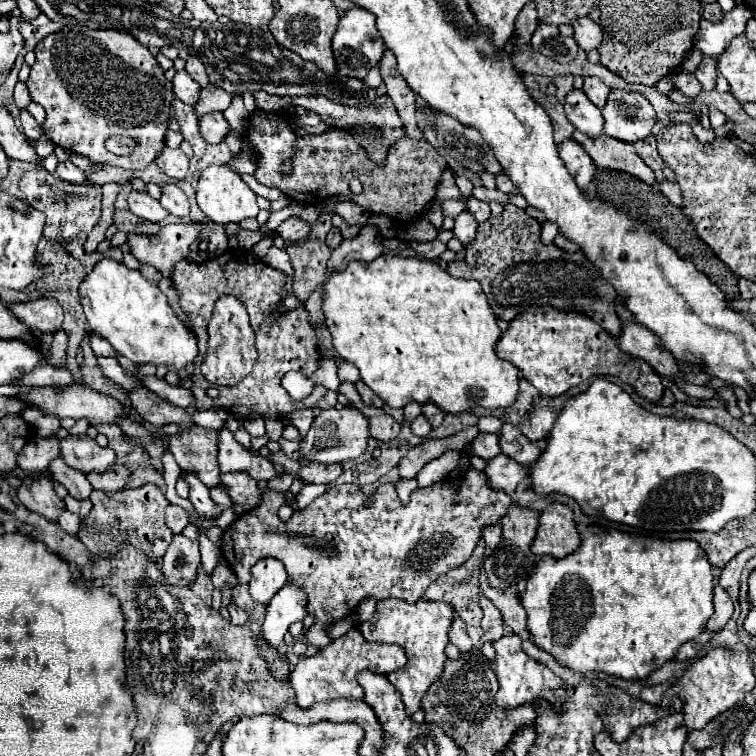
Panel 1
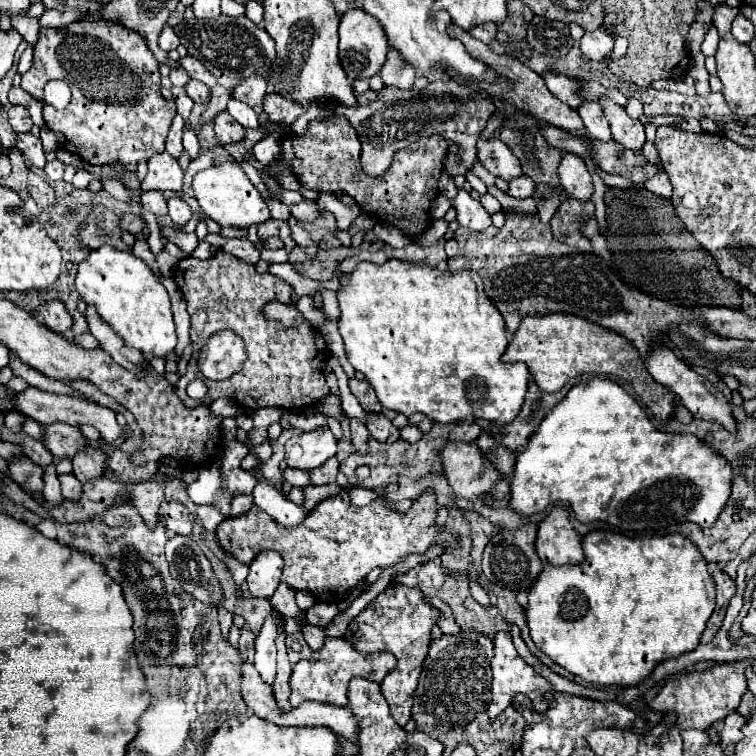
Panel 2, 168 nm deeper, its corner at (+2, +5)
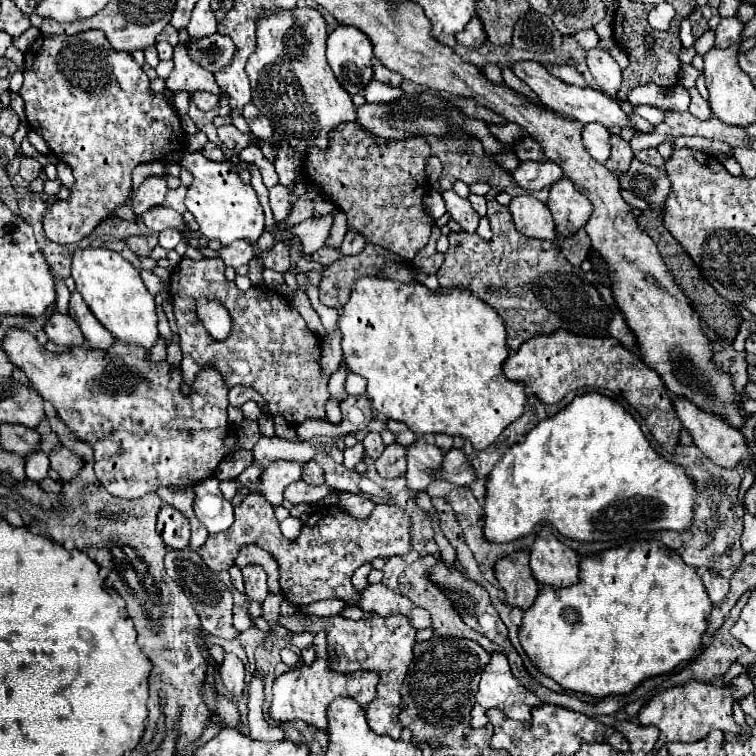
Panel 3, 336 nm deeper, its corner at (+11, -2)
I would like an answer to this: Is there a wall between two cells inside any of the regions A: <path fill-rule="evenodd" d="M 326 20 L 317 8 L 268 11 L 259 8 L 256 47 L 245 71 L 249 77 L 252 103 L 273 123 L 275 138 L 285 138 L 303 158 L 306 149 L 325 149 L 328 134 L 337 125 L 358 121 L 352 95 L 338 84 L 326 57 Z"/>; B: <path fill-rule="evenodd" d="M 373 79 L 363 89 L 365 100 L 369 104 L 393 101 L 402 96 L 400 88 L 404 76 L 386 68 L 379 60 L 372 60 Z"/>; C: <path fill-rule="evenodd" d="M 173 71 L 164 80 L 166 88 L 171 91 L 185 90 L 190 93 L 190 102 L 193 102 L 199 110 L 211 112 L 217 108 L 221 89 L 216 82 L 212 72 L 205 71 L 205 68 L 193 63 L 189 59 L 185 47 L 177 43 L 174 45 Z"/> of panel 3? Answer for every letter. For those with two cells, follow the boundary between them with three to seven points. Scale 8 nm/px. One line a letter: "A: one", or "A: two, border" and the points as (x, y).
A: one
B: two, border (373, 79), (389, 86), (399, 87)
C: two, border (190, 93), (195, 90), (202, 90), (218, 96)

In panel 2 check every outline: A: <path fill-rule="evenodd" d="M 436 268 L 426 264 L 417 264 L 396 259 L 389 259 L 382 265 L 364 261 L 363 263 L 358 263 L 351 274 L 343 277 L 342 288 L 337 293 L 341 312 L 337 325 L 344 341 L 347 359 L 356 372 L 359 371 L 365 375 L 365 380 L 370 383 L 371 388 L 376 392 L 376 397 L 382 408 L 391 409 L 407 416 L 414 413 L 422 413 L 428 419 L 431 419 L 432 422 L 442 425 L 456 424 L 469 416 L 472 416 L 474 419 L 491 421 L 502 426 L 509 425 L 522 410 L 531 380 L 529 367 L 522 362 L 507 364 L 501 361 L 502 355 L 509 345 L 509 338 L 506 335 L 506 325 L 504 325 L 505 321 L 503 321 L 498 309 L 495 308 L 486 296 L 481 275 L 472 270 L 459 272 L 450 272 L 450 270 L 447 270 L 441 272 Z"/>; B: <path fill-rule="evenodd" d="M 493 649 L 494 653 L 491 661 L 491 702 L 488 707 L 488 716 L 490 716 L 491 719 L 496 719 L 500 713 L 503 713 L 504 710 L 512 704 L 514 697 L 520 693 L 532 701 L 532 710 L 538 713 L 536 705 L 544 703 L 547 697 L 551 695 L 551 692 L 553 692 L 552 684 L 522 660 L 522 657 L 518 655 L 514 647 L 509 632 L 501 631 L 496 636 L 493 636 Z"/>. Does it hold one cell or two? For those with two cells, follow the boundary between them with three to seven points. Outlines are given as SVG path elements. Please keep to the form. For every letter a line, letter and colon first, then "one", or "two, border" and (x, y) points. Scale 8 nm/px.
A: one
B: one

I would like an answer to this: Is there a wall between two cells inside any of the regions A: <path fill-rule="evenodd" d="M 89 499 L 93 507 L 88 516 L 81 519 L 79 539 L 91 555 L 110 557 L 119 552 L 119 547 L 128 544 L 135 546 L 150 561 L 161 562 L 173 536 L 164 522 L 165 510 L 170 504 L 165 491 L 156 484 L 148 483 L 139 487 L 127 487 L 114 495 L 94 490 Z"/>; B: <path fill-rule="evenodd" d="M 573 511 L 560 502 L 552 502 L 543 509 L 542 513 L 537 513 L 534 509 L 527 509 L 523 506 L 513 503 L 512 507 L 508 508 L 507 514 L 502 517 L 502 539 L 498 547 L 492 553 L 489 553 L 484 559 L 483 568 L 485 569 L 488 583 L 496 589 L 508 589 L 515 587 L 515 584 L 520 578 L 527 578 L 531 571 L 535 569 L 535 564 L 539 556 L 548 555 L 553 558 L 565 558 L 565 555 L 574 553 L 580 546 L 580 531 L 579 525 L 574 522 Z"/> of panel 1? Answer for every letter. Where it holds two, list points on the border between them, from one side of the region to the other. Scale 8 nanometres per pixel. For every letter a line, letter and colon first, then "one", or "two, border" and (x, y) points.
A: one
B: two, border (540, 513), (535, 535), (530, 544), (530, 549), (538, 557)

